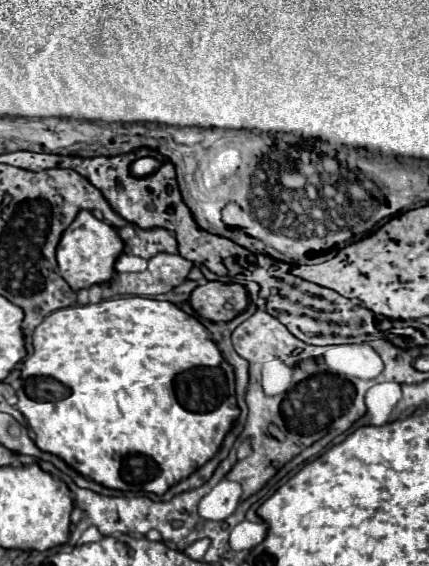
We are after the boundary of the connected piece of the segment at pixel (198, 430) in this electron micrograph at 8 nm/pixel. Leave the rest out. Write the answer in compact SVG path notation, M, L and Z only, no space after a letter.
M128 296L128 298L100 300L98 304L62 308L62 310L52 312L48 318L42 320L42 324L36 326L32 346L34 346L34 354L22 364L22 372L20 372L22 390L18 392L16 408L24 414L30 428L34 430L36 434L34 442L42 452L62 458L78 474L106 488L122 490L122 492L144 490L144 492L152 492L158 496L164 494L170 486L174 486L176 482L188 478L192 472L202 468L218 452L224 436L230 432L232 424L240 416L240 410L236 406L236 394L234 394L232 366L222 358L208 330L194 316L188 316L172 302L160 302L160 300L144 298L144 296Z

